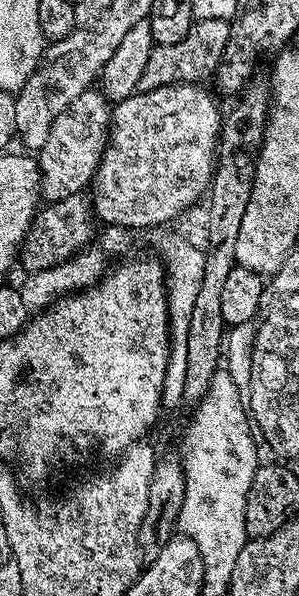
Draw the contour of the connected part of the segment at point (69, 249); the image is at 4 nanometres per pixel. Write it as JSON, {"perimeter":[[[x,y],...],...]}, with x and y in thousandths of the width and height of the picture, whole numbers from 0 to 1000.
{"perimeter":[[[274,324],[227,327],[227,334],[201,334],[144,342],[114,359],[94,381],[74,416],[64,419],[60,441],[87,458],[117,458],[154,448],[194,446],[234,431],[291,416],[314,398],[321,366],[298,336],[284,337]]]}

